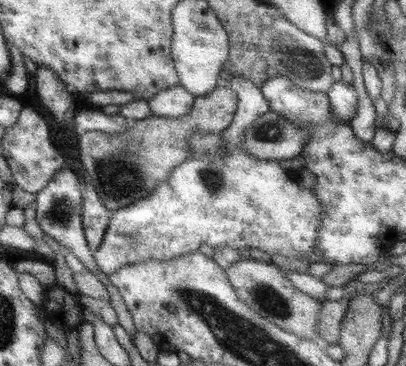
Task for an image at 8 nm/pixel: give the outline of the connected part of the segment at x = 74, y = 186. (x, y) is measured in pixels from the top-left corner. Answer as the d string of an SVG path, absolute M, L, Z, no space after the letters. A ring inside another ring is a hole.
M70 168L59 170L47 185L36 193L37 222L50 243L60 244L70 249L86 267L88 273L98 273L100 268L88 246L84 232L82 214L84 189L83 180L74 173L74 170Z

